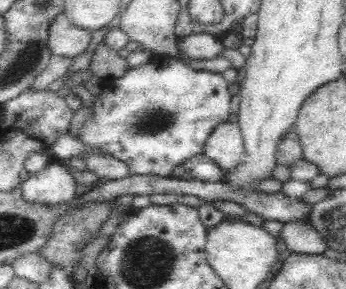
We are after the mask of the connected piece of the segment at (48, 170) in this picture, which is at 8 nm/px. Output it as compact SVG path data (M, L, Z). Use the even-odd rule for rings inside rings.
M53 158L37 173L30 173L20 186L27 202L53 205L73 199L77 184L68 162Z

